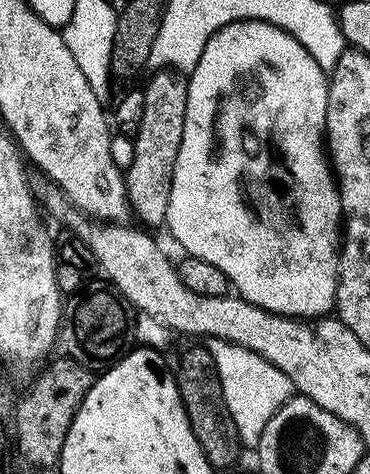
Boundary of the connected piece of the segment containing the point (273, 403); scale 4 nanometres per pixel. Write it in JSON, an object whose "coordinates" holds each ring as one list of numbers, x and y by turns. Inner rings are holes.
{"coordinates":[[210,340,207,348,215,359,217,374,223,383,223,399,227,403,227,411,231,411,231,419,235,419,241,444,256,447,259,435,263,435,263,427,271,423,271,415,275,415,275,411,283,408,289,398,294,396,291,379,287,379,287,375,283,375,279,367,267,363,267,359,241,345,232,345,230,341]]}

